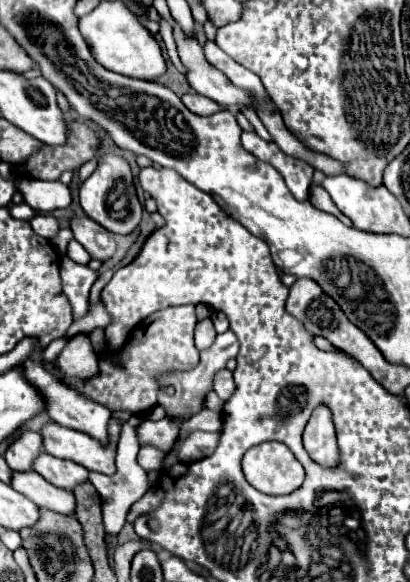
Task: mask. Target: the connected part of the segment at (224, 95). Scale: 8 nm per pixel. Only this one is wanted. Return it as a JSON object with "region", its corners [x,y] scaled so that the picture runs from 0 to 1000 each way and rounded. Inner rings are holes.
{"region":[[[424,38],[424,69],[439,107],[459,120],[454,137],[478,158],[517,168],[556,189],[580,189],[585,179],[615,179],[610,165],[595,155],[576,151],[537,120],[507,113],[507,103],[498,100],[498,86],[483,69],[454,58],[434,38]]]}

